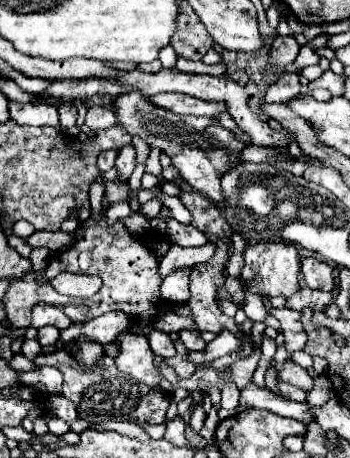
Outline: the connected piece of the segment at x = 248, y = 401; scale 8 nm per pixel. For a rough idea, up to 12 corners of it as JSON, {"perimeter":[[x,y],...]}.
{"perimeter":[[249,382],[235,409],[219,410],[220,421],[239,408],[265,408],[309,424],[307,404],[279,398],[269,388]]}

